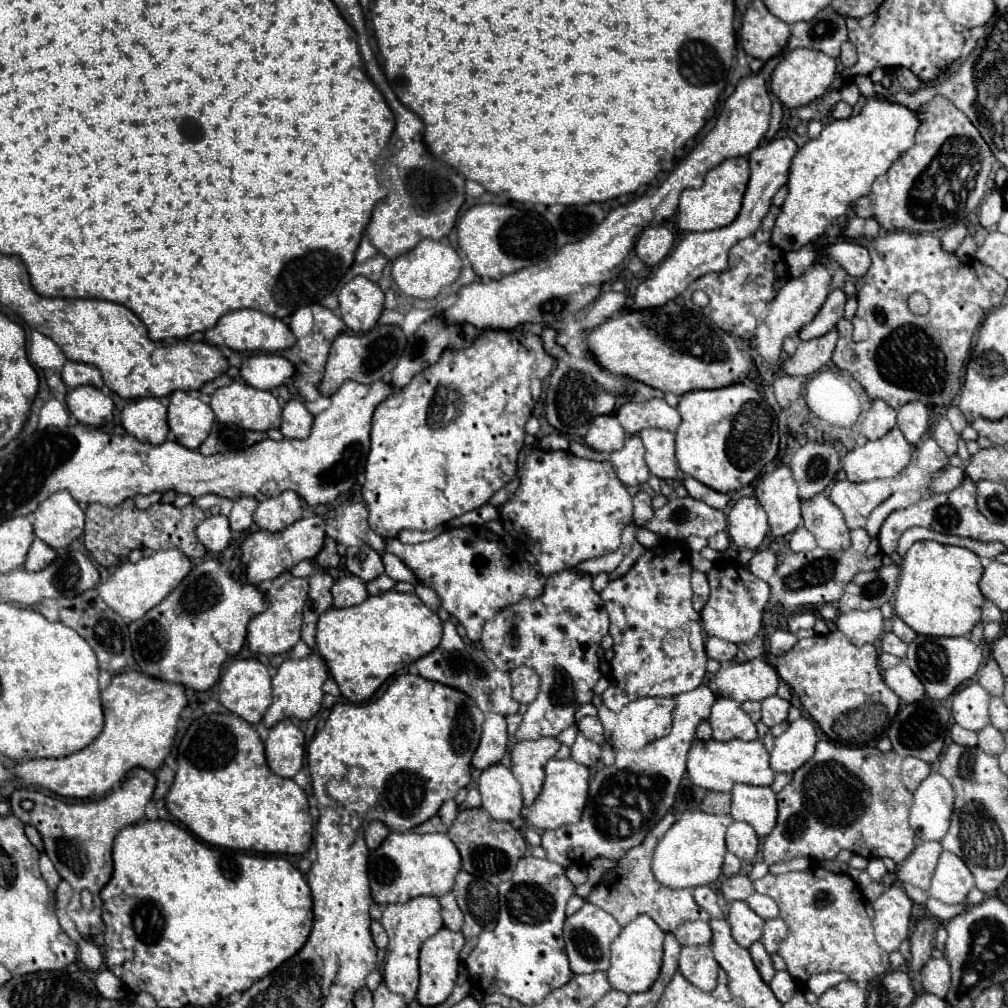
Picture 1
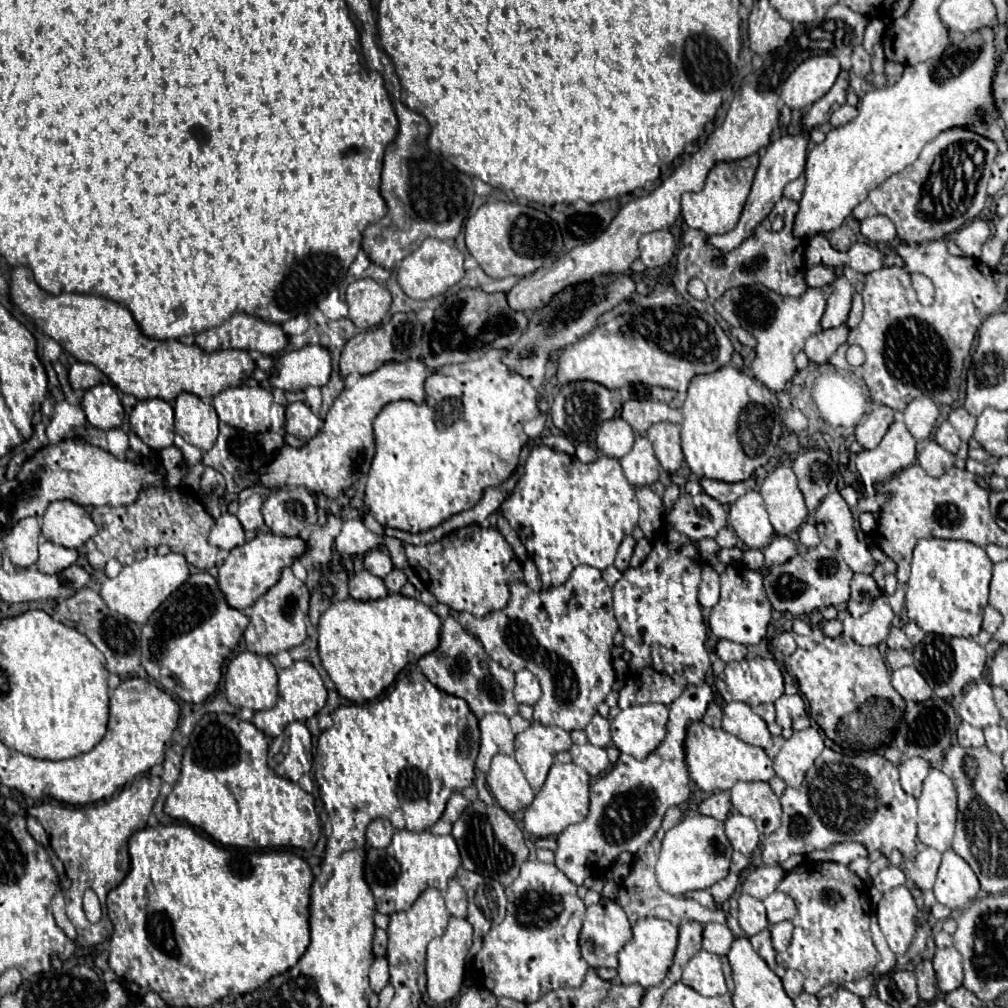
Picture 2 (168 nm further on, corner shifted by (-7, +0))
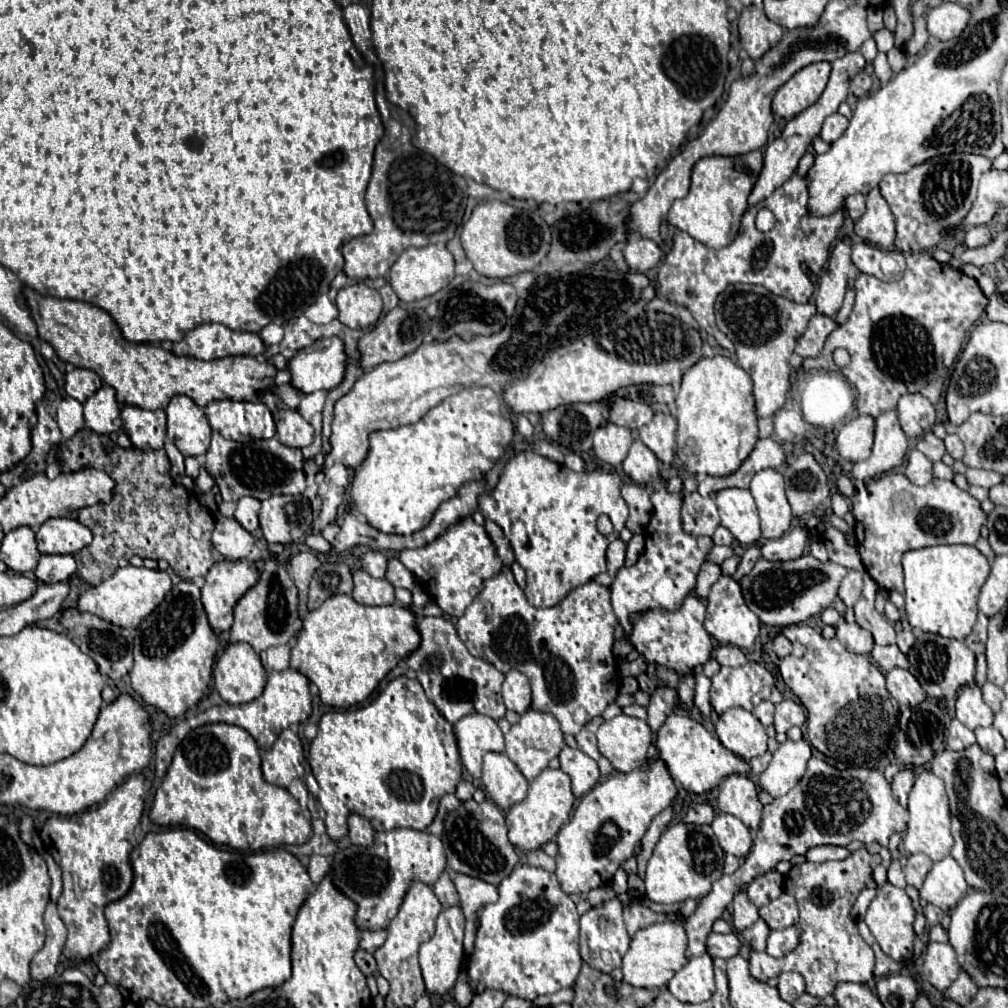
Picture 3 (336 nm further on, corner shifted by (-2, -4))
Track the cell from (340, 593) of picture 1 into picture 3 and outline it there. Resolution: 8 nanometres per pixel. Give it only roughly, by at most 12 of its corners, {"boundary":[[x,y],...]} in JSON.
{"boundary":[[367,571],[353,573],[353,599],[361,605],[395,605],[393,585]]}

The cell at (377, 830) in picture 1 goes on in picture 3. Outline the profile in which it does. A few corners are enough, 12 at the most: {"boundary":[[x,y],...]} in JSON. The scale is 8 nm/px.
{"boundary":[[349,815],[349,841],[371,845],[373,827],[361,815]]}

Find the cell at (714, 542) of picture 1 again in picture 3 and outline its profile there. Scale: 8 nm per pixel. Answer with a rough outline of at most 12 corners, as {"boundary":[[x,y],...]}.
{"boundary":[[723,525],[713,533],[715,545],[731,545],[733,535]]}

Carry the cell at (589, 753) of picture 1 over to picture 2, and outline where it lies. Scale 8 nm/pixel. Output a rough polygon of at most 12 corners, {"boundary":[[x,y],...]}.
{"boundary":[[592,743],[572,745],[576,765],[592,777],[604,773],[610,763],[606,749]]}

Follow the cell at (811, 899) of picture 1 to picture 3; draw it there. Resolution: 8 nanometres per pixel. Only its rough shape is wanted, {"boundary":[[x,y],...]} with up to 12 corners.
{"boundary":[[865,847],[785,875],[803,931],[783,959],[751,951],[757,981],[797,971],[807,993],[867,983],[875,955],[851,907],[876,887]]}

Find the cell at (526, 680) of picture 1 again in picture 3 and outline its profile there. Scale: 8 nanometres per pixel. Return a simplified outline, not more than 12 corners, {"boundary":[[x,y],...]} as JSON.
{"boundary":[[519,671],[503,681],[503,703],[515,713],[531,705],[531,683]]}

